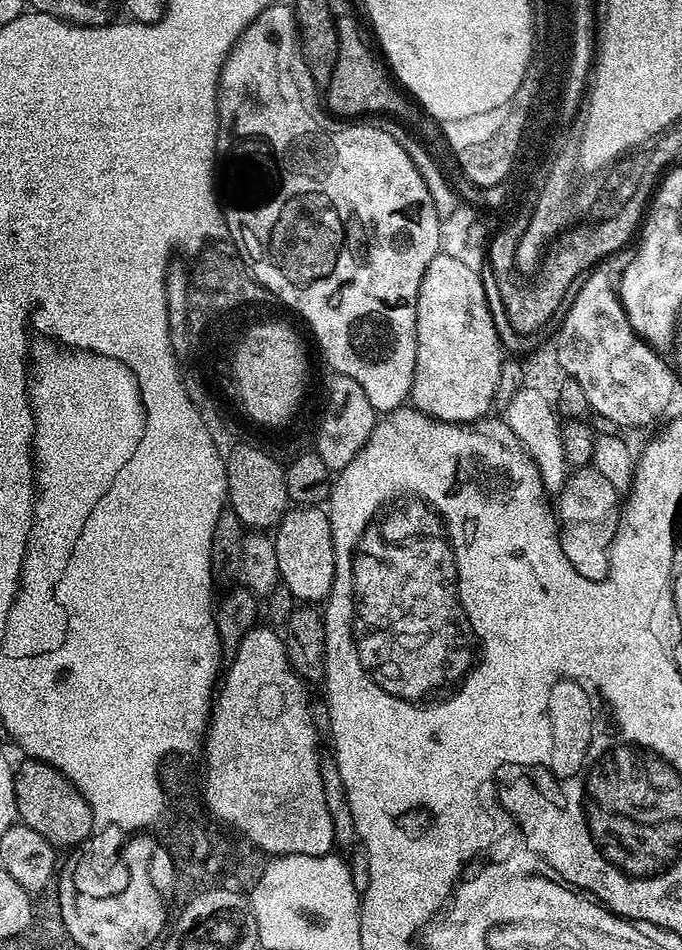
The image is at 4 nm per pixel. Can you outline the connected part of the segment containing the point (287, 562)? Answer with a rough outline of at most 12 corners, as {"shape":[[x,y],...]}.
{"shape":[[292,506],[274,529],[280,584],[323,602],[336,577],[327,511]]}

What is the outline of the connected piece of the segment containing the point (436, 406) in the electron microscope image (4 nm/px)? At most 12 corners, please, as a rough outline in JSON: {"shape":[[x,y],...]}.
{"shape":[[426,266],[411,407],[485,419],[505,353],[480,276]]}

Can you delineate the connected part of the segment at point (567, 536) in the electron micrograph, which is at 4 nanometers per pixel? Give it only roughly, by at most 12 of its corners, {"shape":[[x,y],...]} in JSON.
{"shape":[[577,467],[557,493],[563,556],[604,580],[620,494]]}

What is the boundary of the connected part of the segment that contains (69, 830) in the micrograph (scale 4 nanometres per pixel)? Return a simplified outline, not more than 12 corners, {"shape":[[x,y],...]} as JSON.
{"shape":[[54,766],[14,768],[19,823],[57,850],[85,843],[84,795]]}

